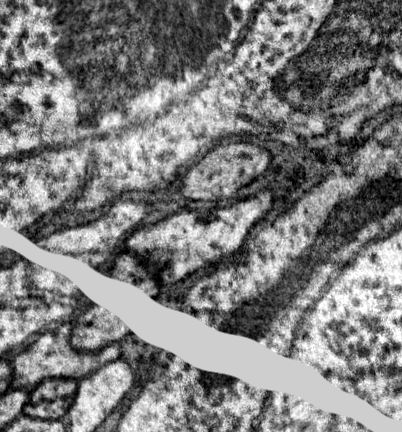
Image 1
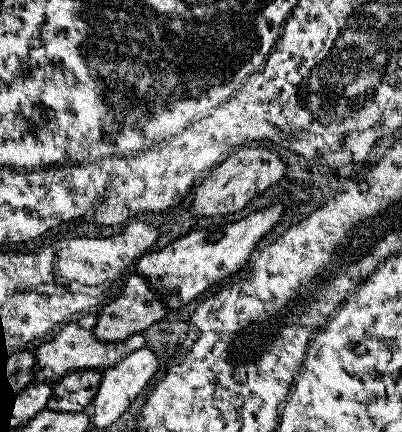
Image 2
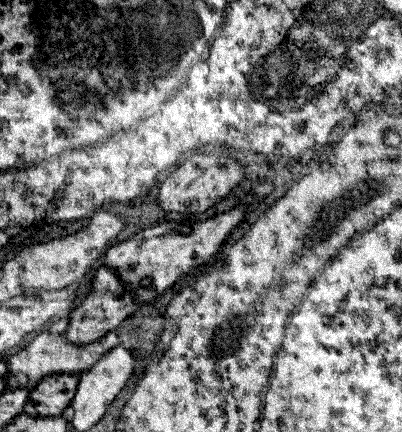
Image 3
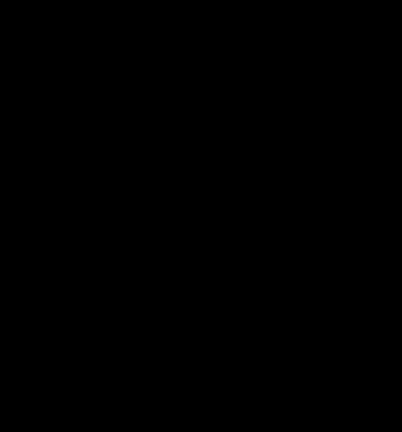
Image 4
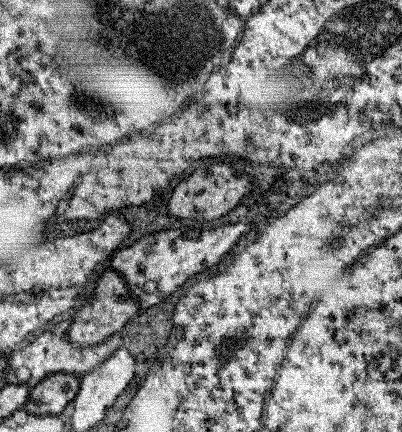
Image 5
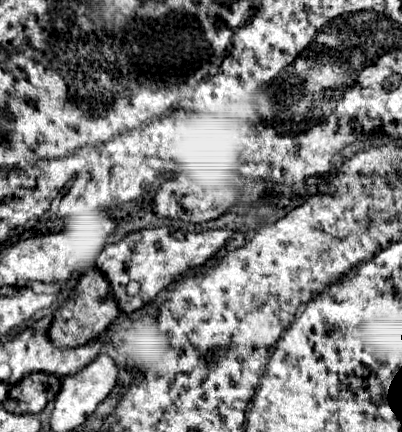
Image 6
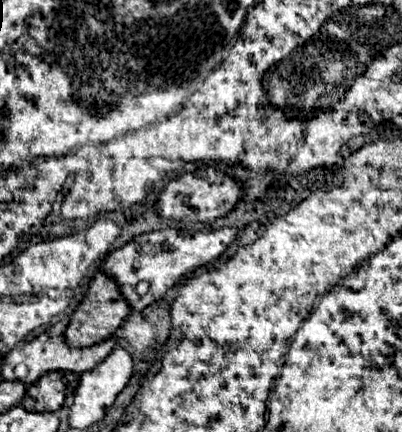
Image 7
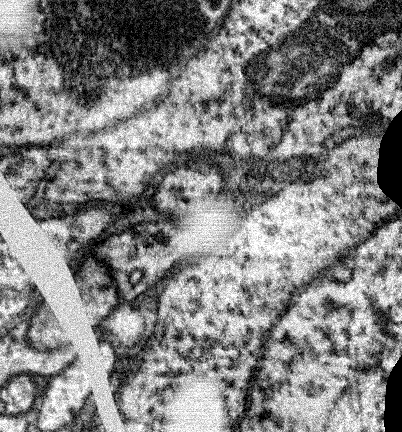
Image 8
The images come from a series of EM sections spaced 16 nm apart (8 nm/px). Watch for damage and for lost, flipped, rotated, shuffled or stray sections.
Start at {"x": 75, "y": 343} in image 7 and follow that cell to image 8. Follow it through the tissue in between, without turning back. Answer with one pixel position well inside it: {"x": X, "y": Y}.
{"x": 90, "y": 300}

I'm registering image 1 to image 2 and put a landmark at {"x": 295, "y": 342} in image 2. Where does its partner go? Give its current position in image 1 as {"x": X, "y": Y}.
{"x": 285, "y": 324}

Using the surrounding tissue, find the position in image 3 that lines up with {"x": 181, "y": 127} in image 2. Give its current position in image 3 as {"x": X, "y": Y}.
{"x": 136, "y": 120}

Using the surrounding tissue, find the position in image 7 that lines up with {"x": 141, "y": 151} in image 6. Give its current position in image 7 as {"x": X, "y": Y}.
{"x": 146, "y": 152}

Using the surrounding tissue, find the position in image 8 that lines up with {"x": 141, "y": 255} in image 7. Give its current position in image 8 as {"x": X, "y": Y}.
{"x": 138, "y": 243}

